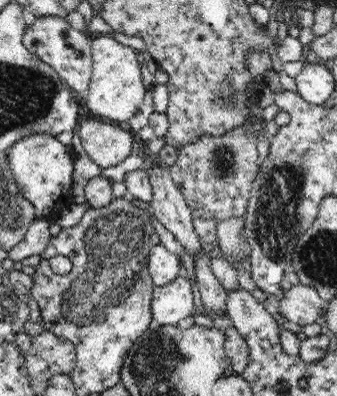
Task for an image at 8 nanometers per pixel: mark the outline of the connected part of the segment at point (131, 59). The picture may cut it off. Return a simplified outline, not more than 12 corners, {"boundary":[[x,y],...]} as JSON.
{"boundary":[[92,41],[84,113],[116,125],[146,92],[135,49]]}

